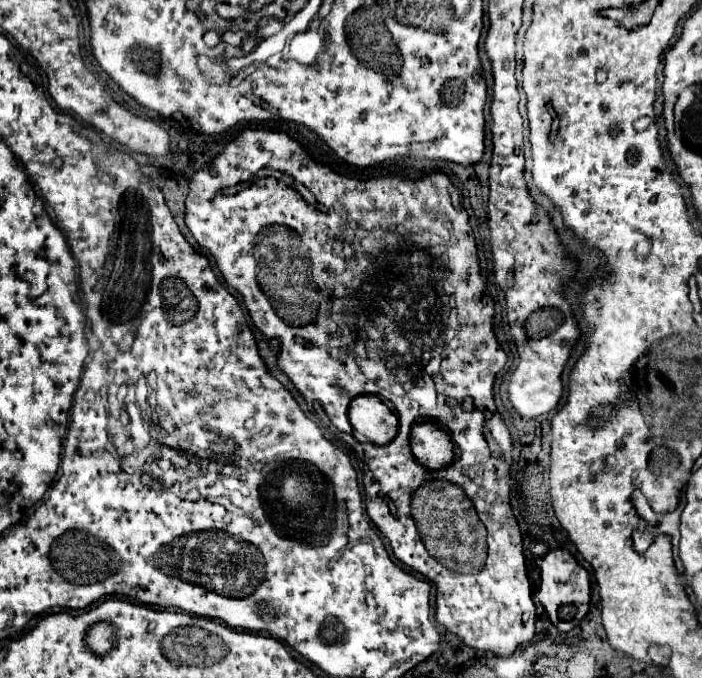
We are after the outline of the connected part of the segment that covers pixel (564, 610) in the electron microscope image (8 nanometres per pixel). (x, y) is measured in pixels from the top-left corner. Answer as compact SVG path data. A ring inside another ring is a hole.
M549 551L541 561L541 587L535 599L545 607L549 621L559 631L571 631L587 615L591 601L591 583L589 573L567 553L567 551Z

